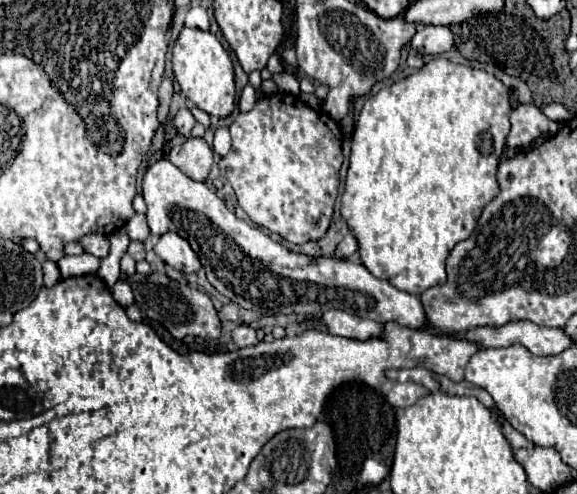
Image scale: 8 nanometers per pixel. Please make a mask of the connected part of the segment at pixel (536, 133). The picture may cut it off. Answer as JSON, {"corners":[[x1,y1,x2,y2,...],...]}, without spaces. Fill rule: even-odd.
{"corners":[[519,103,511,111,511,133,507,135,507,149,523,149,537,141,541,135,553,137,561,123,551,121,543,111,531,103]]}

